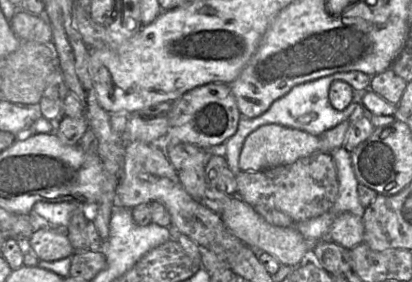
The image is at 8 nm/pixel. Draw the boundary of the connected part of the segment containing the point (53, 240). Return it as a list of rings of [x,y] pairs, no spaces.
[[[40,227],[24,247],[32,250],[43,261],[56,261],[72,257],[75,253],[66,232],[55,227]]]

